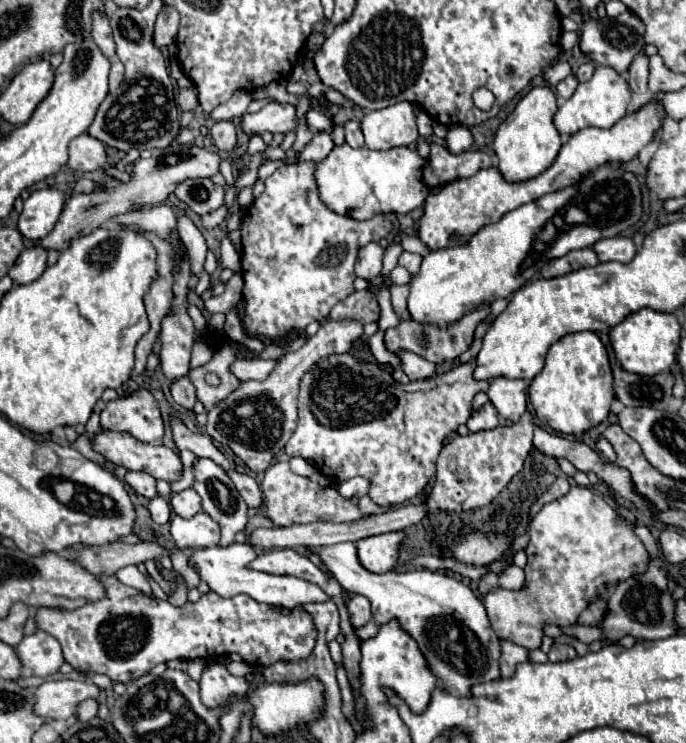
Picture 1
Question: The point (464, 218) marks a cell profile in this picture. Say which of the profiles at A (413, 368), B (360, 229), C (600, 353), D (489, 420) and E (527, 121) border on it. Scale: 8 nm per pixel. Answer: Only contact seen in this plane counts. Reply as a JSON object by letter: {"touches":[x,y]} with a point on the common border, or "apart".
{"A":"apart","B":"apart","C":"apart","D":"apart","E":{"touches":[531,177]}}

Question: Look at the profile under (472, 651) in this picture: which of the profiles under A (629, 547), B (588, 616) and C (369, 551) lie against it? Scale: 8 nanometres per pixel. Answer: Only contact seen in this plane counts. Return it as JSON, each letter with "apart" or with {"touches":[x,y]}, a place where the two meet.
{"A":{"touches":[493,628]},"B":"apart","C":{"touches":[365,567]}}

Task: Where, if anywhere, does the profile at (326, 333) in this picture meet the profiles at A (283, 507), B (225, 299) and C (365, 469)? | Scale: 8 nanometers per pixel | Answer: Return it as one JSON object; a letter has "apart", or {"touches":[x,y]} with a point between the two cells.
{"A":{"touches":[268,466]},"B":"apart","C":{"touches":[320,360]}}

